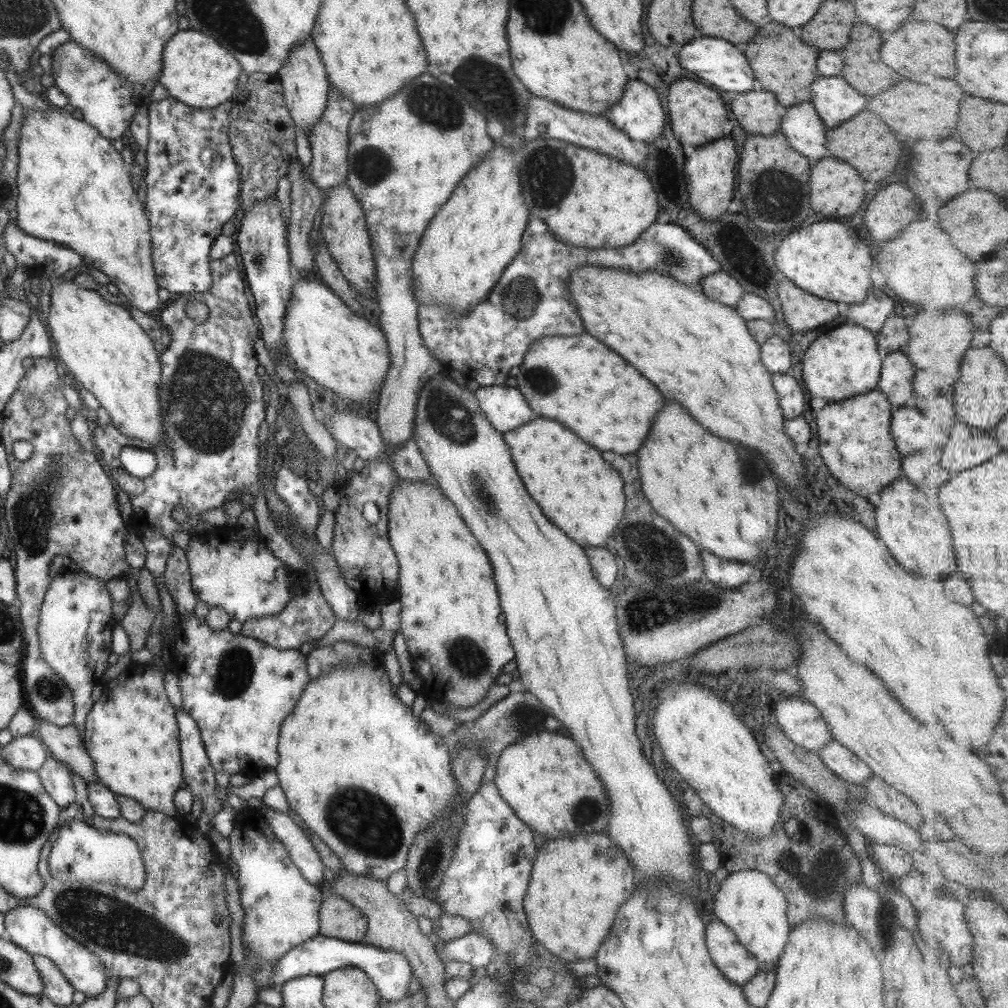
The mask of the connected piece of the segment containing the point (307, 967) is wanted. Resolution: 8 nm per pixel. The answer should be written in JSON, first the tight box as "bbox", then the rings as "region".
{"bbox":[271,934,411,1002],"region":[[[319,934],[294,946],[275,961],[271,986],[280,988],[289,979],[307,975],[323,976],[341,967],[355,967],[362,970],[375,985],[378,997],[382,1002],[396,1002],[409,996],[407,983],[411,980],[411,969],[407,966],[407,961],[401,953],[391,951],[391,949],[383,950],[369,944],[345,942]]]}

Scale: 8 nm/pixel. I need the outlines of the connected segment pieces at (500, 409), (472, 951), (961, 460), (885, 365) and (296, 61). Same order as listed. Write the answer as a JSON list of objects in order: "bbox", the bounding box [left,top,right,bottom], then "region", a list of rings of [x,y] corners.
[{"bbox":[473,384,533,432],"region":[[[487,384],[485,387],[474,386],[473,392],[487,422],[499,432],[513,430],[533,416],[516,387]]]},{"bbox":[437,931,494,970],"region":[[[469,931],[461,938],[437,943],[437,954],[441,962],[455,959],[470,964],[477,970],[483,970],[494,955],[493,943],[483,937],[483,934]]]},{"bbox":[942,421,1003,472],"region":[[[962,421],[957,422],[949,433],[950,439],[942,447],[942,465],[952,472],[981,466],[1003,450],[1003,446],[997,446],[997,440],[987,436],[983,429],[969,428]]]},{"bbox":[877,352,913,406],"region":[[[904,352],[887,354],[880,364],[877,389],[885,394],[887,402],[897,406],[908,406],[913,399],[913,367]]]},{"bbox":[276,36,329,135],"region":[[[307,36],[303,42],[297,42],[297,46],[293,46],[289,50],[287,58],[283,60],[283,66],[277,70],[276,74],[282,86],[284,103],[287,106],[291,122],[293,122],[295,129],[301,130],[303,134],[308,135],[309,126],[313,126],[321,118],[321,114],[325,110],[329,92],[325,66],[321,62],[319,53],[310,36]]]}]

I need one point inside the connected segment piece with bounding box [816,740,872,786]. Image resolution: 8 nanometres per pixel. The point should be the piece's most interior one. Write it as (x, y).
(841, 762)

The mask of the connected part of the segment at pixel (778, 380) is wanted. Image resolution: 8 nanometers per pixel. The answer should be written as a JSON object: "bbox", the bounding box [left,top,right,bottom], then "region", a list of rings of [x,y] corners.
{"bbox":[771,372,805,418],"region":[[[785,372],[771,375],[772,387],[777,395],[777,403],[781,407],[783,418],[799,416],[803,410],[803,404],[805,404],[805,396],[803,396],[803,390],[797,384],[797,380]]]}

